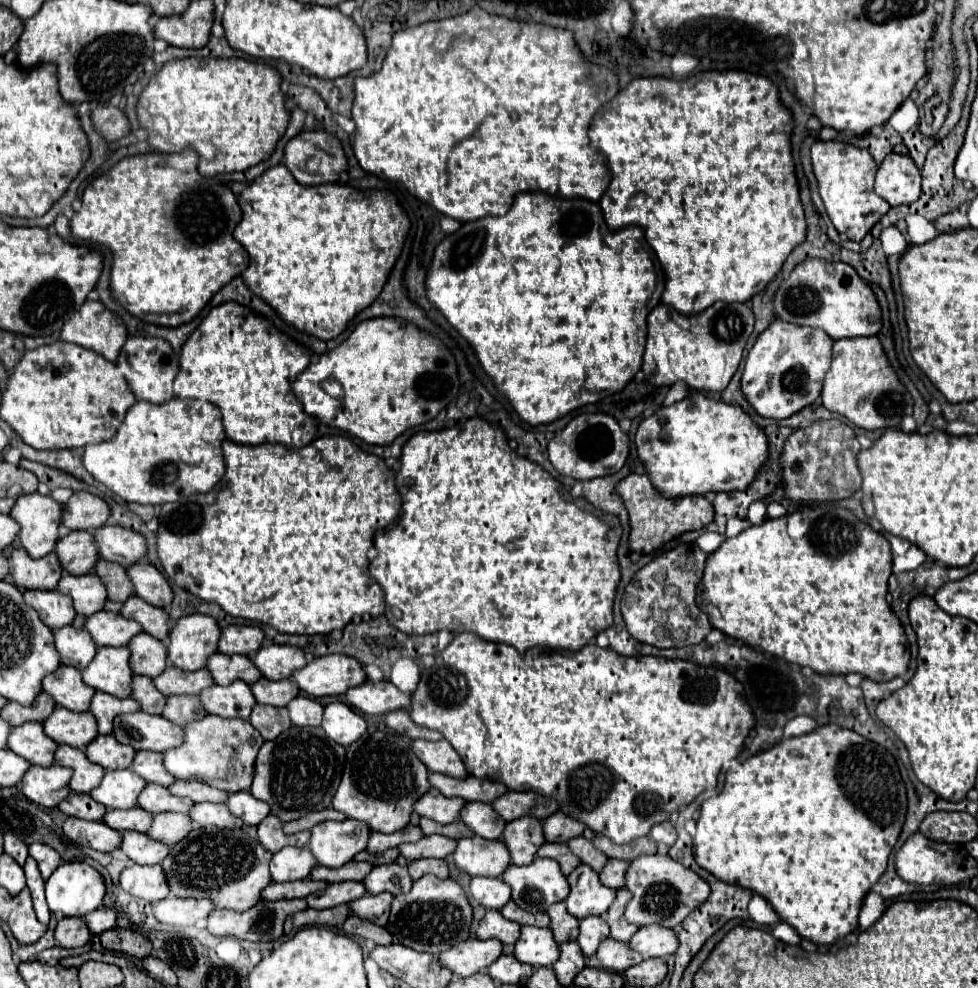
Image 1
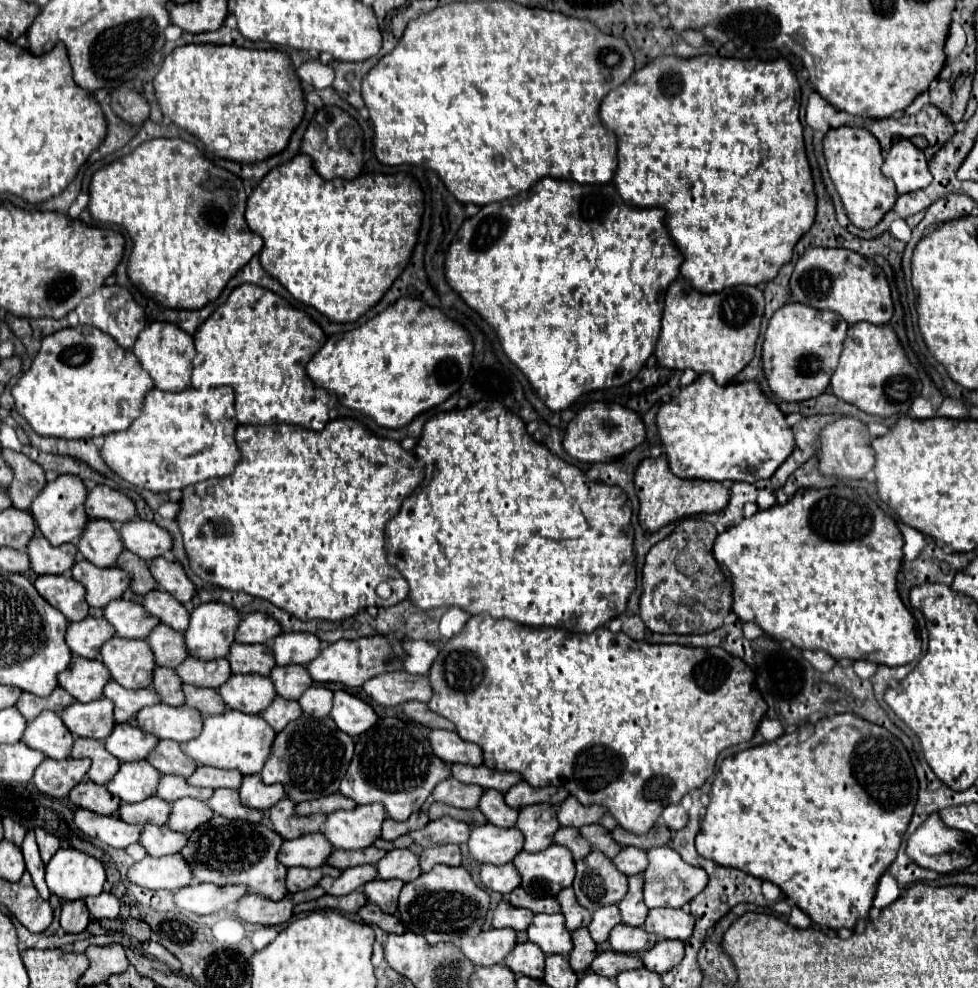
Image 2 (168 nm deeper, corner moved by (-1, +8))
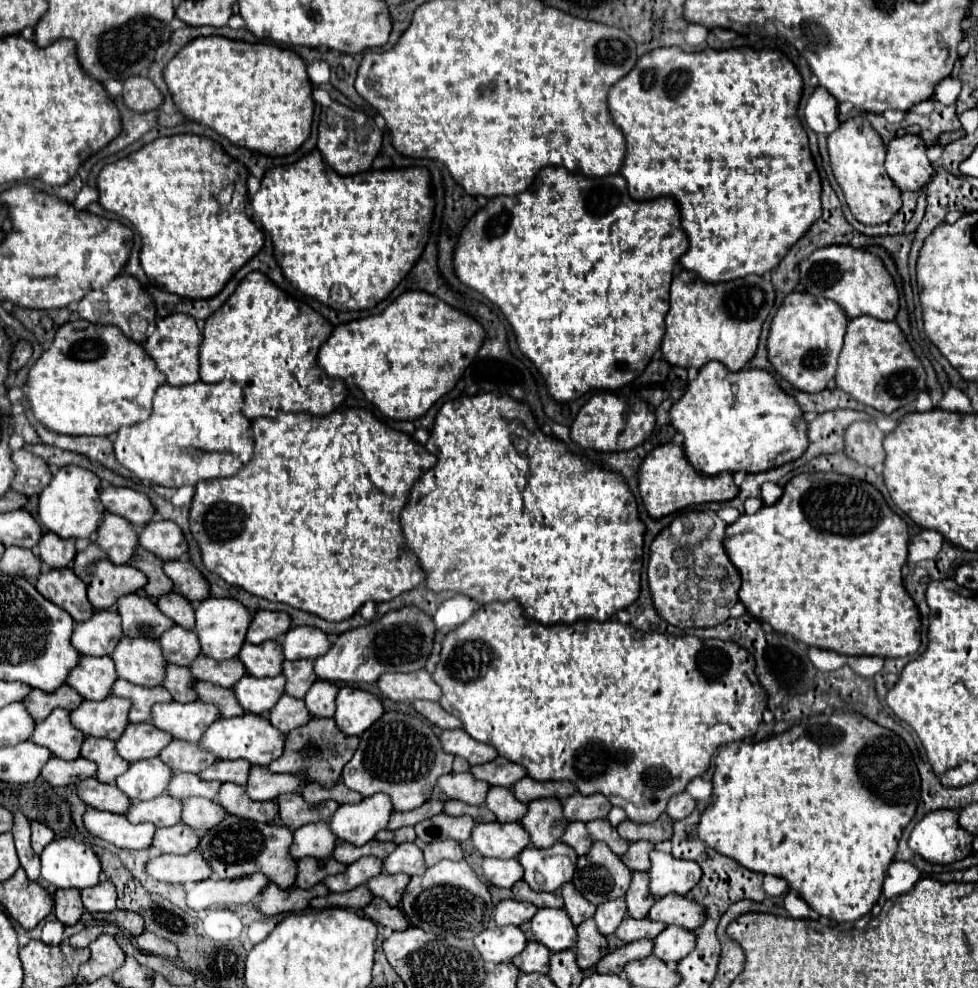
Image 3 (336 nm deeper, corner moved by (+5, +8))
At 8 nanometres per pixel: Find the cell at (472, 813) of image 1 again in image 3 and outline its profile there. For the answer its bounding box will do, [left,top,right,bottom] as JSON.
[485,787,527,821]

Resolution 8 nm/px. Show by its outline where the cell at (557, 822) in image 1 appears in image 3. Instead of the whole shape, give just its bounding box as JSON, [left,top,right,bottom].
[563,793,611,821]

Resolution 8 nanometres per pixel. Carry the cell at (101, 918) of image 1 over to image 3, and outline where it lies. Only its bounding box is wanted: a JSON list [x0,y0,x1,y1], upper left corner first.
[81,881,117,913]

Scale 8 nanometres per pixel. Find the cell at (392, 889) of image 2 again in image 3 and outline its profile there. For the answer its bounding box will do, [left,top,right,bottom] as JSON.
[367,873,411,907]

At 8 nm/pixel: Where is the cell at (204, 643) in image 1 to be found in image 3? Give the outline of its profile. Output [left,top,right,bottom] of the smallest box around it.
[195,597,253,661]

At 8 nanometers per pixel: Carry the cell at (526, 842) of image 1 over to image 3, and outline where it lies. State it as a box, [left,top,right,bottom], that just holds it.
[521,797,569,847]

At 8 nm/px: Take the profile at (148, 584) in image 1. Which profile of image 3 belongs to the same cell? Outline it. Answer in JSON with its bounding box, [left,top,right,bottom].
[163,561,209,601]

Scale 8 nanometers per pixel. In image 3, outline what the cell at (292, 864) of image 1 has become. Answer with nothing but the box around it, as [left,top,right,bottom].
[291,821,337,861]

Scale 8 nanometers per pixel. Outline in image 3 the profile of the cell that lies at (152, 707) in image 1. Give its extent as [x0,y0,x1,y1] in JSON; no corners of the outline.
[163,665,197,703]

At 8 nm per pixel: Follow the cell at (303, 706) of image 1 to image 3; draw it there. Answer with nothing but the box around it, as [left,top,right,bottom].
[305,681,339,717]

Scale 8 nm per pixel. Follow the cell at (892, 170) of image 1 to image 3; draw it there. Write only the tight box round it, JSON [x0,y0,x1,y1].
[885,135,935,191]

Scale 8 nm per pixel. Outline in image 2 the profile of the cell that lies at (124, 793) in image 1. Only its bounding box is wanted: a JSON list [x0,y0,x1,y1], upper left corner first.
[105,761,161,803]

